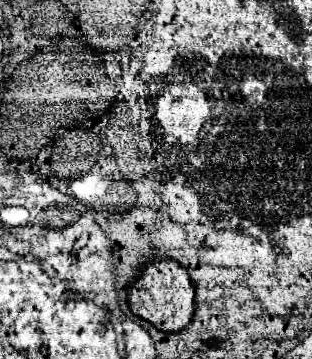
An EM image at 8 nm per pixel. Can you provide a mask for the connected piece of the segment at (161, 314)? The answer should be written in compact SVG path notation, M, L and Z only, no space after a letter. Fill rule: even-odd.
M171 258L149 260L139 270L137 280L131 280L127 288L127 302L131 312L135 316L141 316L143 320L149 320L153 326L157 326L163 332L177 332L191 322L195 310L193 298L195 298L195 290L187 270L181 268L177 260Z

